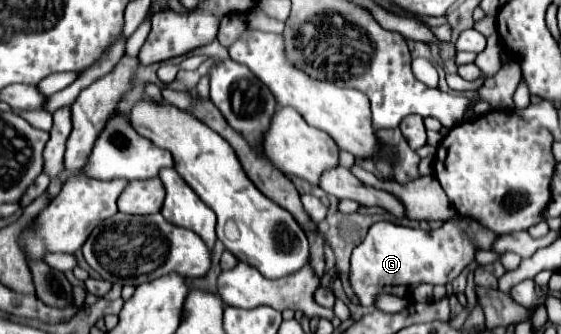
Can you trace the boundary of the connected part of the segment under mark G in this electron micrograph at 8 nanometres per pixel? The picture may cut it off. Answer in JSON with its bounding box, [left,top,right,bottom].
[351,216,497,306]

